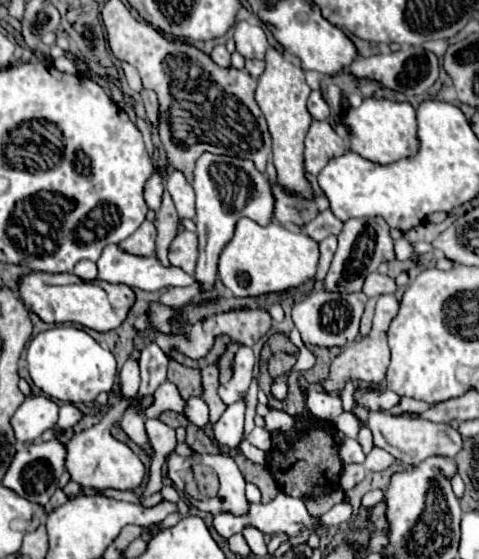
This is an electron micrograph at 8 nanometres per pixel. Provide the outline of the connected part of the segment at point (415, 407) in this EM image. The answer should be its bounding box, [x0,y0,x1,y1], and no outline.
[388,397,430,417]

